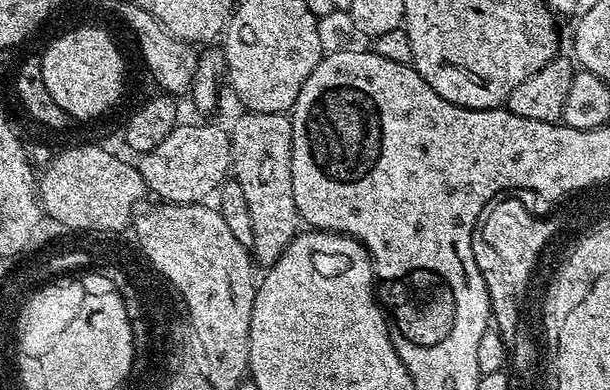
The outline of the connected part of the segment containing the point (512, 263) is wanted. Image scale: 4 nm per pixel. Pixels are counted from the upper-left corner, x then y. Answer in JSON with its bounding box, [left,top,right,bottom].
[472,192,546,334]

